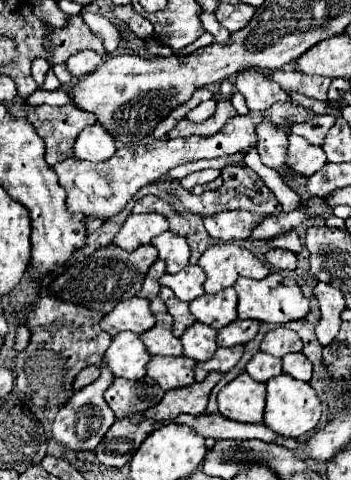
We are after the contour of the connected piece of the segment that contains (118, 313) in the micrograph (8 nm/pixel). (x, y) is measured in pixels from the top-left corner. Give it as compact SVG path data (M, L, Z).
M134 296L130 300L122 300L120 304L116 304L114 310L100 320L100 328L108 332L110 336L124 332L124 330L142 334L148 328L152 328L154 322L156 320L148 308L148 300Z

